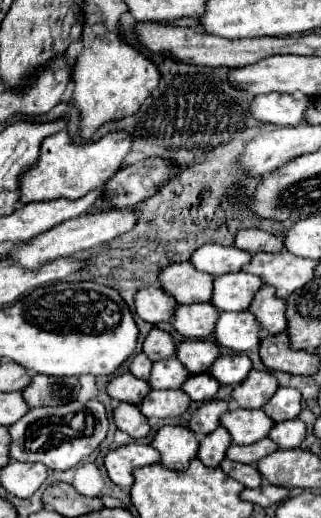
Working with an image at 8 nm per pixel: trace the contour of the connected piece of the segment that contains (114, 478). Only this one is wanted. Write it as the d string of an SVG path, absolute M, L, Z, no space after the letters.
M143 444L119 446L115 450L109 450L105 456L105 468L111 482L123 490L131 488L133 484L133 474L131 474L133 468L155 464L155 462L159 462L159 452Z

